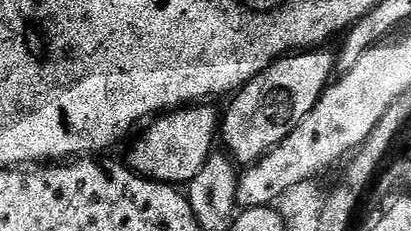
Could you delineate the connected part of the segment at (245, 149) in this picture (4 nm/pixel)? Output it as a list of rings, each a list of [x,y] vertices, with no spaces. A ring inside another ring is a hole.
[[[317,47],[297,52],[295,55],[280,57],[264,73],[260,73],[238,90],[227,102],[228,110],[223,110],[222,124],[218,133],[222,138],[222,145],[224,141],[223,148],[237,166],[247,167],[255,161],[261,161],[269,151],[278,147],[278,143],[282,143],[282,139],[286,139],[286,135],[294,131],[294,127],[298,127],[298,123],[302,123],[302,119],[306,119],[306,115],[310,115],[310,111],[314,111],[318,99],[324,94],[324,90],[328,88],[336,73],[337,54],[330,50],[328,47]]]

